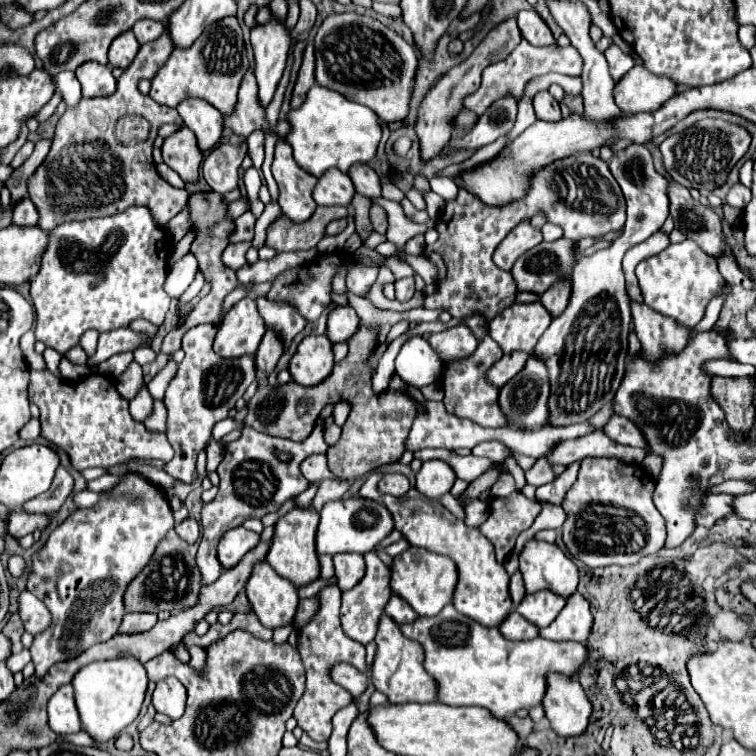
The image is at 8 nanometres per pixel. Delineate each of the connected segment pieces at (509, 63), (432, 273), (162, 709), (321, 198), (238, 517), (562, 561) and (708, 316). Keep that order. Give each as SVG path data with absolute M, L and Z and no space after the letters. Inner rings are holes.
M523 39L517 49L503 61L493 63L489 67L485 67L483 71L483 81L479 91L467 95L467 99L463 99L463 105L469 111L475 111L475 115L483 115L487 111L487 107L495 101L501 99L507 93L513 93L515 97L519 97L523 93L525 83L531 77L543 75L543 73L561 73L561 75L581 75L581 55L577 53L577 49L561 49L557 43L551 47L533 47L533 43L529 43L527 39Z
M405 255L403 257L413 269L415 273L419 273L427 285L435 283L435 277L437 277L437 269L435 265L431 265L431 261L427 261L423 255Z
M163 679L157 683L155 691L153 691L153 707L157 709L157 713L163 713L171 719L179 719L185 711L185 687L183 683L179 683L179 679Z
M331 169L319 177L313 199L317 205L351 205L355 197L355 187L351 185L351 177L339 169Z
M243 427L241 437L225 447L223 461L217 467L217 473L221 477L219 493L201 511L201 529L203 531L201 531L201 539L199 539L197 565L199 565L201 577L203 577L203 585L213 583L223 571L223 567L217 559L219 539L229 529L243 525L245 519L249 519L249 517L261 519L263 515L277 511L285 499L297 497L301 491L305 491L309 487L309 481L301 475L299 463L313 453L325 453L327 447L329 445L323 441L323 427L315 427L313 433L301 443L295 443L289 439L279 439L273 435L263 435L251 427ZM279 453L287 453L287 455L291 455L291 459L281 461L277 457Z
M537 539L529 541L519 555L519 569L527 593L547 589L567 599L579 585L579 569L575 561L555 543L551 545Z
M726 282L722 294L714 297L707 305L703 319L693 327L693 331L691 332L691 335L689 335L688 341L698 333L712 329L713 325L716 323L719 317L724 300L730 290L731 285Z

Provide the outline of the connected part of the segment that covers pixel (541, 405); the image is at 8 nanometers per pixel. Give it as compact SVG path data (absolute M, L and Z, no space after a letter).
M531 353L523 371L515 375L515 379L507 381L503 389L499 389L499 407L503 415L507 415L509 425L519 425L525 429L541 429L547 425L547 399L549 399L549 383L547 383L547 367L539 355Z

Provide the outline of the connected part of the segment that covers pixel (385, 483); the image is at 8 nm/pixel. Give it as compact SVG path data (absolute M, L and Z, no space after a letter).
M383 475L381 481L379 481L379 493L385 495L405 495L409 489L409 479L405 475Z

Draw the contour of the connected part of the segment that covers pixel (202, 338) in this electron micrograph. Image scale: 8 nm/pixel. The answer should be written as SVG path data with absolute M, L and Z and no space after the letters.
M215 325L191 327L185 333L183 345L181 345L185 351L185 359L179 363L177 375L171 379L165 391L165 407L169 413L167 439L175 451L175 457L165 465L165 471L183 483L191 483L197 479L195 459L197 459L197 453L207 447L213 425L229 415L235 401L255 381L253 355L245 355L239 359L219 357L213 351L215 333L217 333Z

